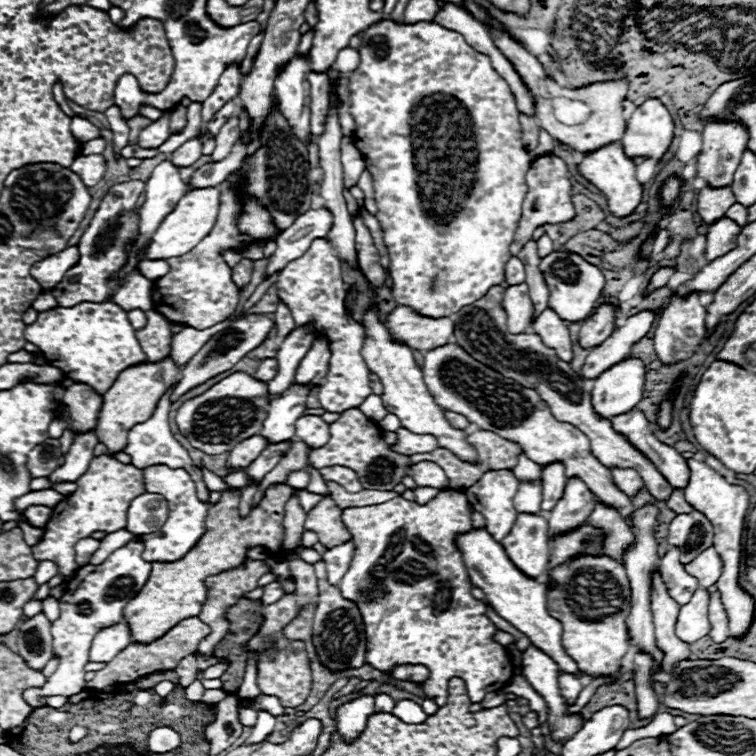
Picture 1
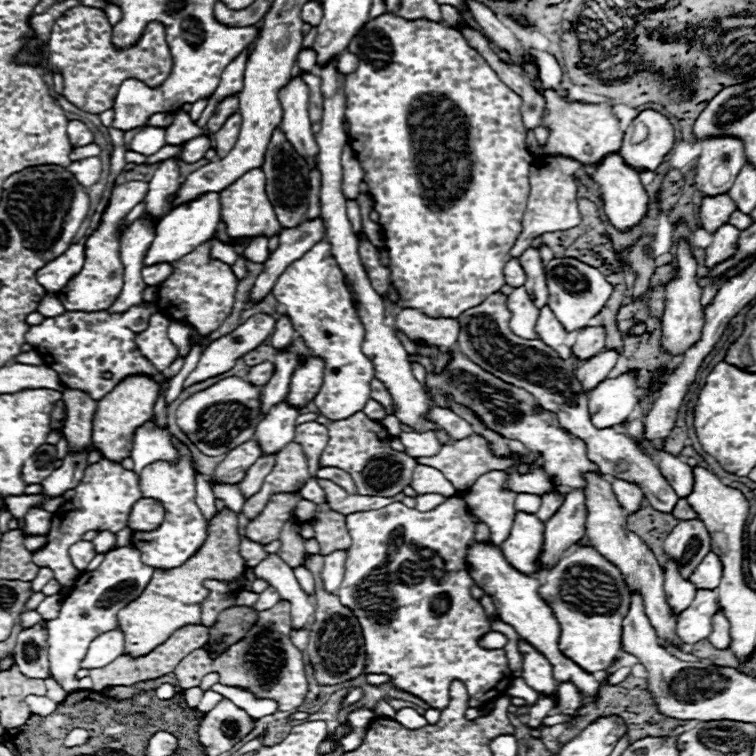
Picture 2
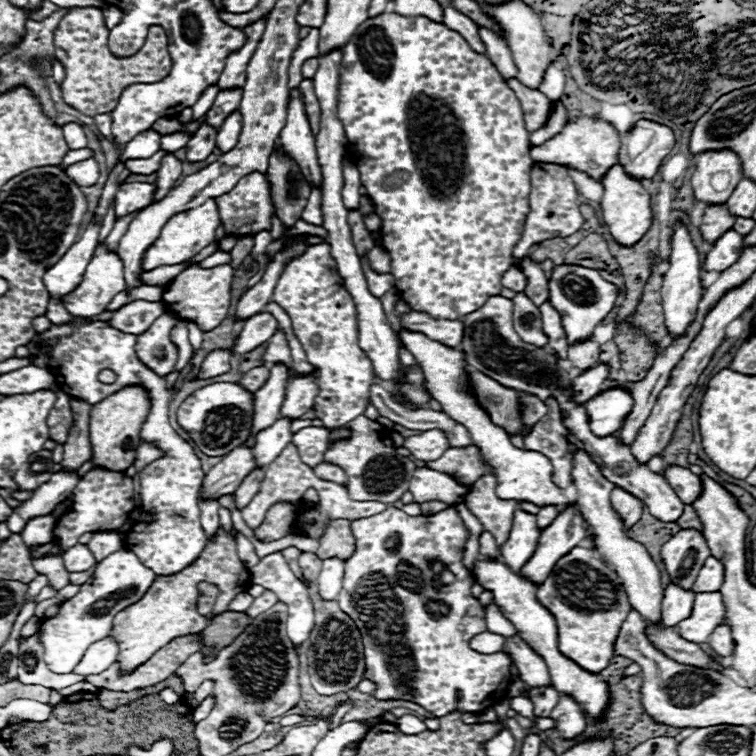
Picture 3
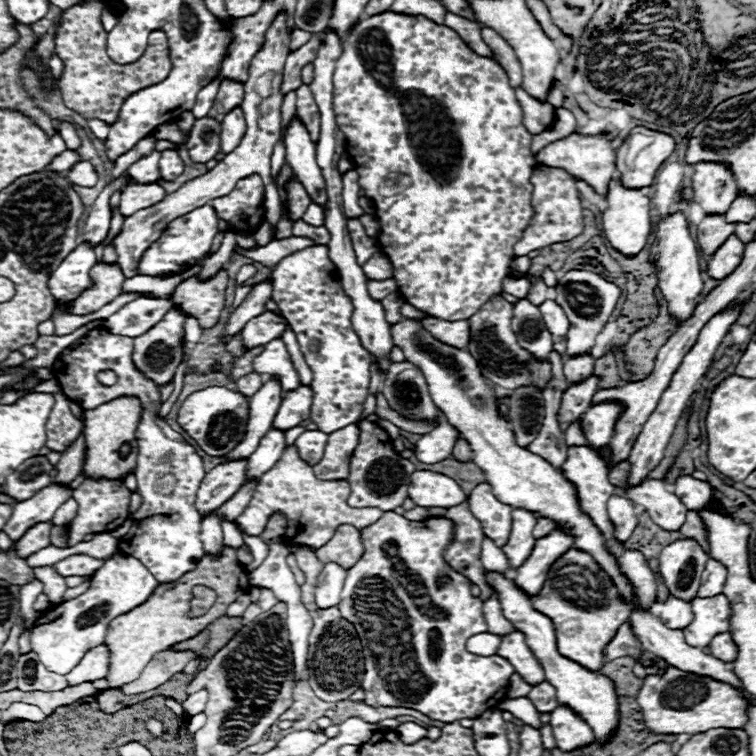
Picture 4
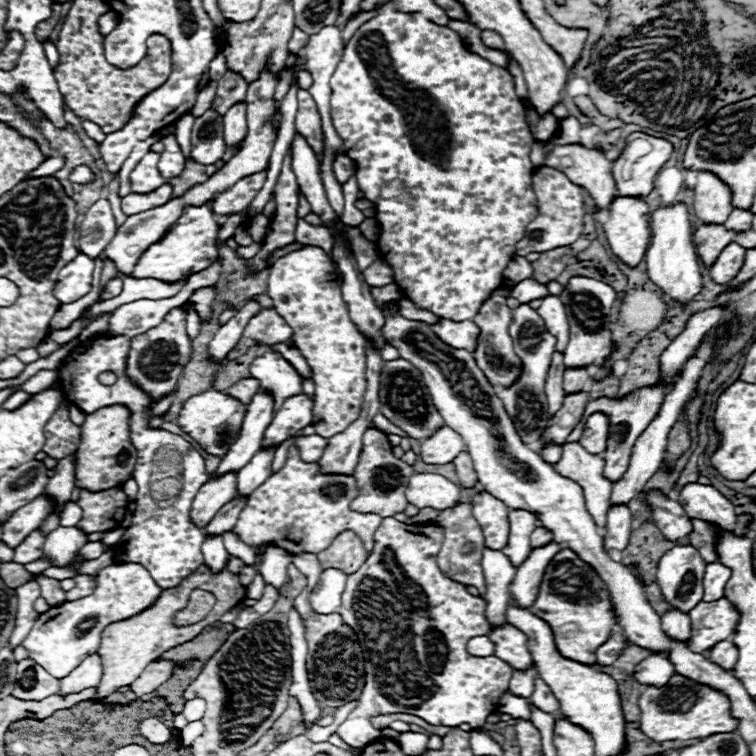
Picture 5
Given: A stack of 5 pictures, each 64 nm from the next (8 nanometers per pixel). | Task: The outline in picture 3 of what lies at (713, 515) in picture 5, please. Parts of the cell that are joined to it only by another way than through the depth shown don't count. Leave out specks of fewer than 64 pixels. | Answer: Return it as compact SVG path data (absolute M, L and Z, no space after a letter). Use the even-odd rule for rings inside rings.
M672 464L664 470L664 476L666 476L668 484L672 486L672 490L680 496L680 500L684 504L692 504L702 492L700 478L696 474L692 474L688 468Z

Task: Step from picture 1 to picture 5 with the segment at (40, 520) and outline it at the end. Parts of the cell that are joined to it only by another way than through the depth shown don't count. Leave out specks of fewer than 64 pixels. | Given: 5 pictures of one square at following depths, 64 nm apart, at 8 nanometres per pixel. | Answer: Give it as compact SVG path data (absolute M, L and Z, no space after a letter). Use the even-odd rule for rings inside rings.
M34 530L14 550L14 562L28 564L28 562L40 558L42 556L42 548L44 548L44 534L40 530Z

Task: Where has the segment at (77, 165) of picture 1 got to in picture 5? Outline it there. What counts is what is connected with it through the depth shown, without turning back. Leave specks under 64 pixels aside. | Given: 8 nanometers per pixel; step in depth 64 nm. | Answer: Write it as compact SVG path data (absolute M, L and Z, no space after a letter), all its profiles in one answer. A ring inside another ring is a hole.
M76 166L74 170L72 170L72 174L70 174L70 182L76 182L76 184L90 184L90 182L94 182L94 174L92 174L92 170L88 168L88 166Z

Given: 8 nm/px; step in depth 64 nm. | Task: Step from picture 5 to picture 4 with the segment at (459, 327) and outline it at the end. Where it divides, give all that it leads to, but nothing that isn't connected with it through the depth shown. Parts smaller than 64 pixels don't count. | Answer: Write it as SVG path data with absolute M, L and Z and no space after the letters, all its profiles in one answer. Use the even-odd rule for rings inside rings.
M420 318L418 320L436 340L454 346L454 348L466 348L468 346L468 330L470 324L468 320L456 320L456 322L448 322L448 320L438 320L438 318Z

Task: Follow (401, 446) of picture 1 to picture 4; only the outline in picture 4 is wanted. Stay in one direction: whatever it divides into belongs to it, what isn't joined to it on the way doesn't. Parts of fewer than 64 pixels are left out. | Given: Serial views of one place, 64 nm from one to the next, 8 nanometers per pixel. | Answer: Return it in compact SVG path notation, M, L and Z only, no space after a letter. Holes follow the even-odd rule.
M438 408L437 414L440 417L438 428L434 428L428 434L422 434L422 438L414 446L414 456L426 464L438 464L438 462L450 458L452 446L456 442L456 434L458 434L456 428L446 422L444 414Z

